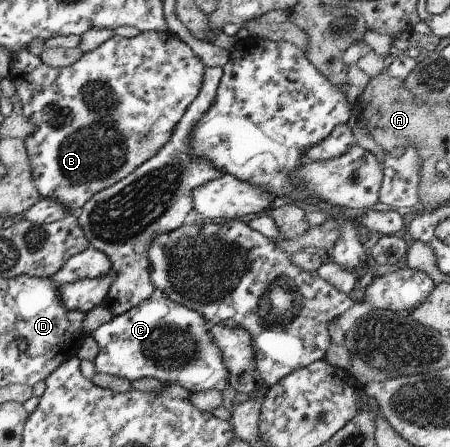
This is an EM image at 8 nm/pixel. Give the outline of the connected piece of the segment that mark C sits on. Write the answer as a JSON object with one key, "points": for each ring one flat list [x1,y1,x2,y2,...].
{"points":[[168,297,146,299,133,310,119,314,109,323,94,329,91,336,99,343,99,353,94,359,97,372,125,378,130,382,143,377,153,377,160,383,177,383,191,392,205,389,221,391,230,383,229,368,223,359,222,348,214,342,209,323,198,311,193,311]]}

